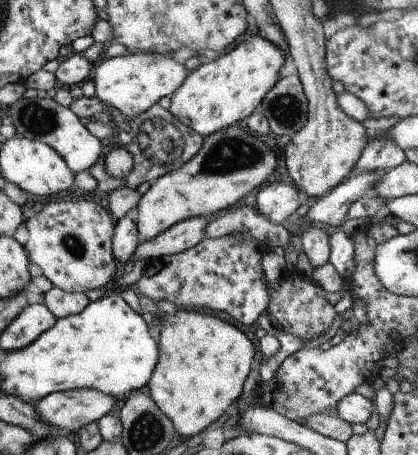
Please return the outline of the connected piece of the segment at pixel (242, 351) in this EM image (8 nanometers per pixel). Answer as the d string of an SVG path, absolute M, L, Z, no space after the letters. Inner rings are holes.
M179 309L174 315L160 314L159 360L147 384L149 396L173 422L175 432L190 439L201 434L223 414L228 413L233 402L241 397L243 384L251 372L251 362L255 358L255 346L249 337L233 324L204 312Z

